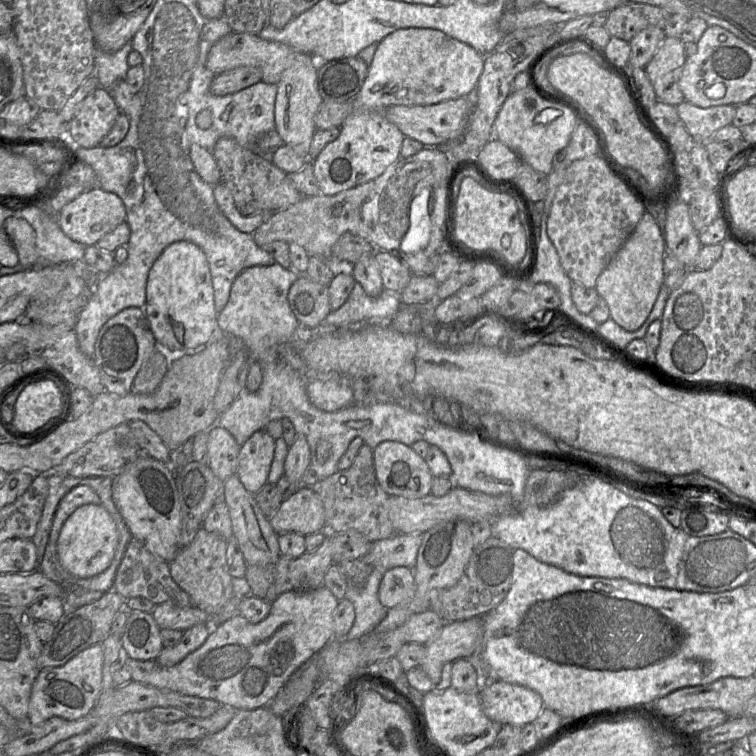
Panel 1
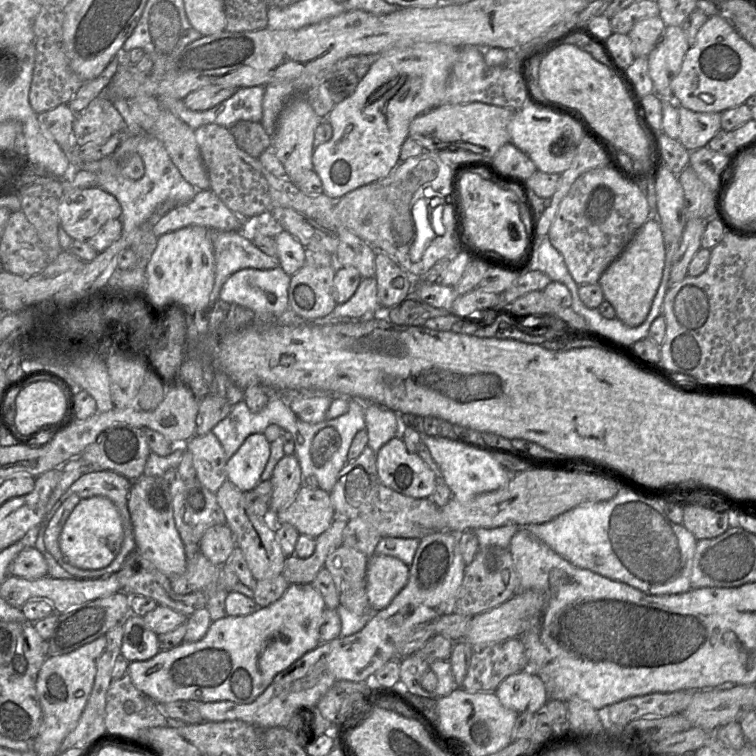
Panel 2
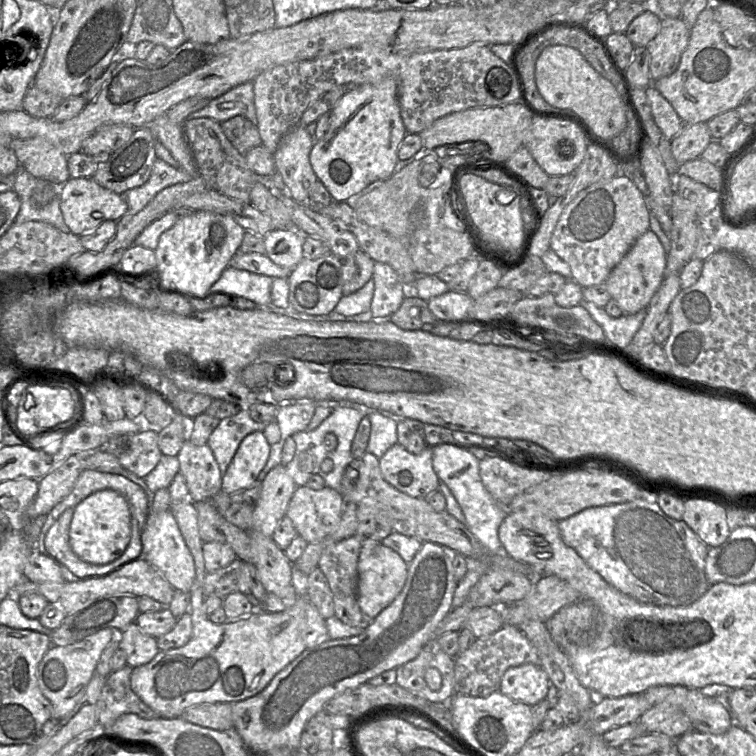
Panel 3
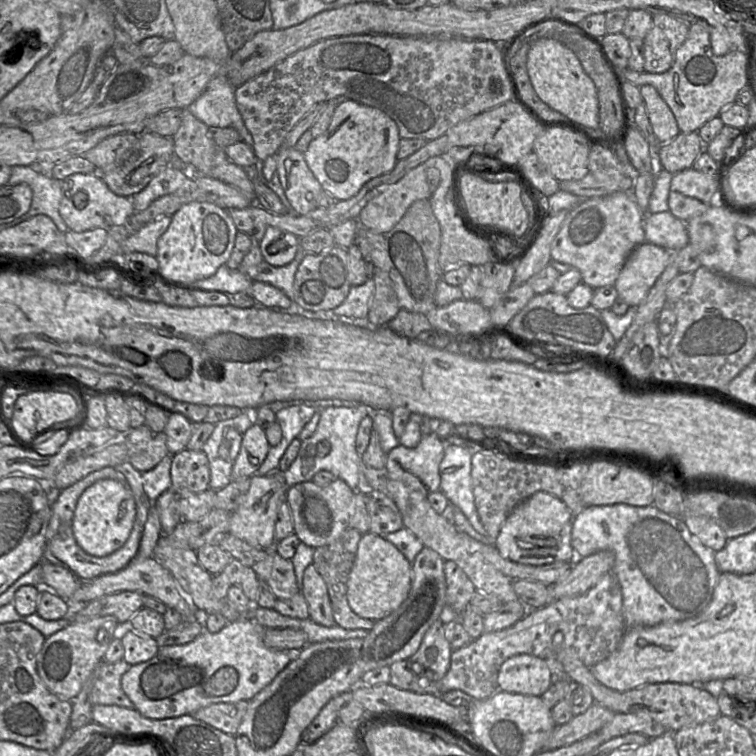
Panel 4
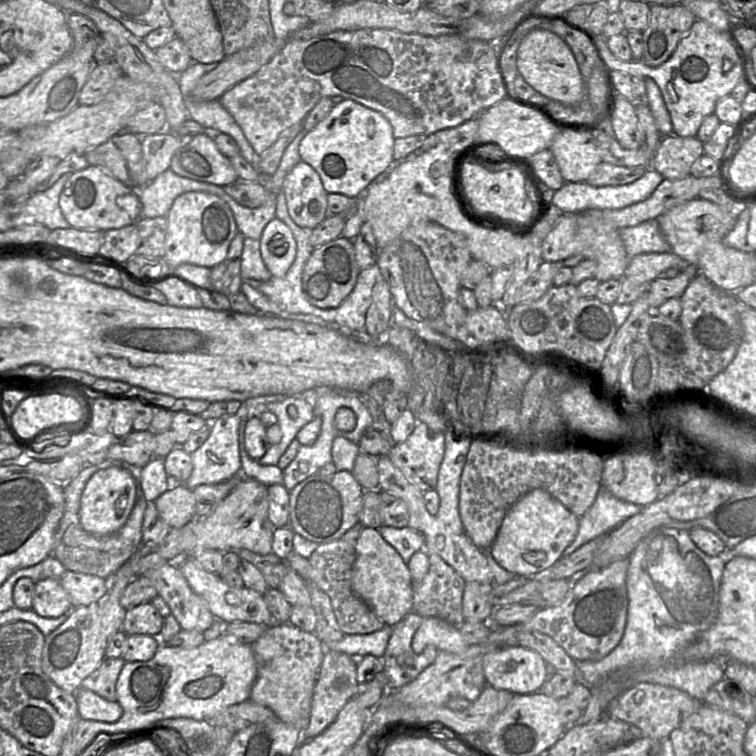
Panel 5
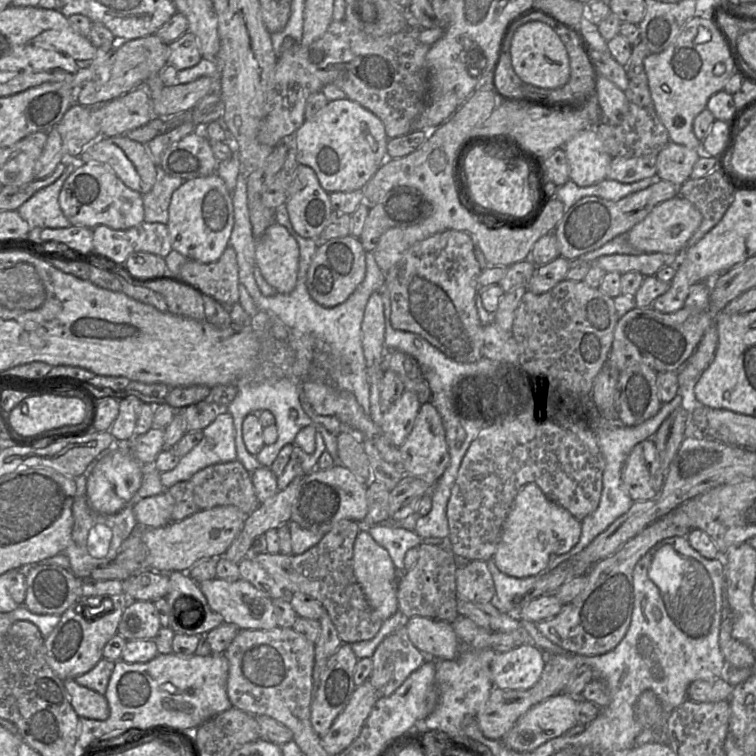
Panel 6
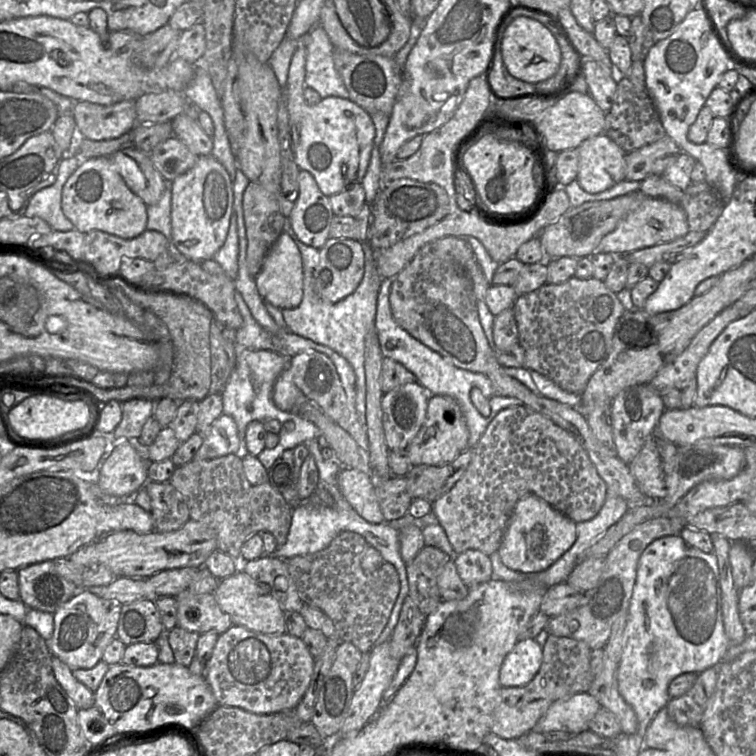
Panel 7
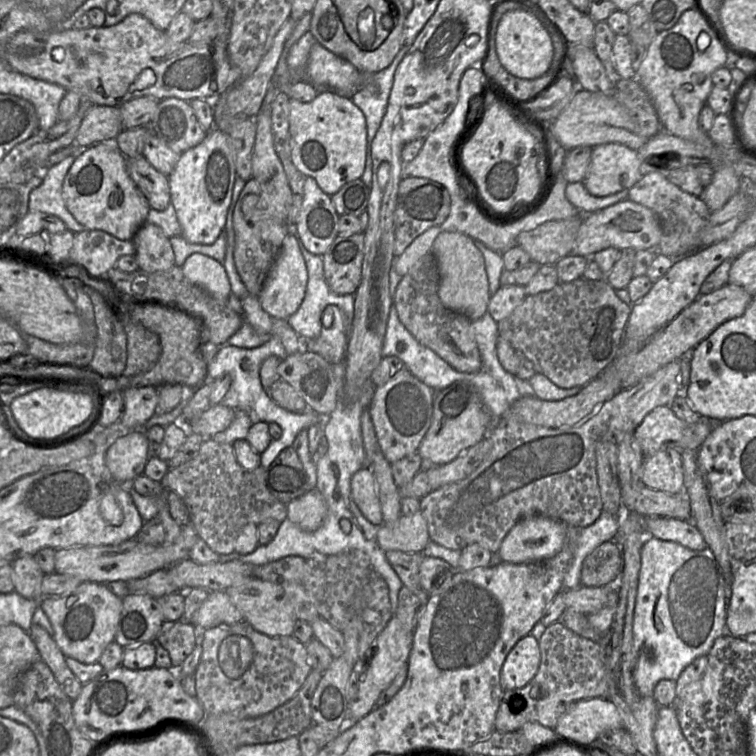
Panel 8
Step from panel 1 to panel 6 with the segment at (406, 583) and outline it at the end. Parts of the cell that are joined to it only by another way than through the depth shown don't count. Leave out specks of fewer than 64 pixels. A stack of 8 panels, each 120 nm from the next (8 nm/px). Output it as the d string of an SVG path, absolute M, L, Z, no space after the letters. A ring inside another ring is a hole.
M361 528L354 543L353 569L368 603L381 619L385 621L395 614L398 611L399 571L388 551L372 538L366 528Z

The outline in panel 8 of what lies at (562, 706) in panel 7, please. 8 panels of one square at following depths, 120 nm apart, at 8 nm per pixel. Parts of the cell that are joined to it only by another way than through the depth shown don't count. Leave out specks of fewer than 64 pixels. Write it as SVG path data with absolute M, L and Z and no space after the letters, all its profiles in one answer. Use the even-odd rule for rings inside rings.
M589 698L572 703L554 730L557 734L592 743L602 732L622 727L623 720L614 703L608 698Z

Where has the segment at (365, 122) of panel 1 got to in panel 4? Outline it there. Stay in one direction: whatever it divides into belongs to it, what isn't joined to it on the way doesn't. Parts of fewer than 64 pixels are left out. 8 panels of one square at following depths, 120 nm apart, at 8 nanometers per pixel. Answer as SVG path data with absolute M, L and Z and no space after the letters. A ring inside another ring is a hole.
M346 99L336 106L329 128L311 141L304 157L322 189L338 200L347 200L369 180L395 167L400 139L396 122L385 112Z

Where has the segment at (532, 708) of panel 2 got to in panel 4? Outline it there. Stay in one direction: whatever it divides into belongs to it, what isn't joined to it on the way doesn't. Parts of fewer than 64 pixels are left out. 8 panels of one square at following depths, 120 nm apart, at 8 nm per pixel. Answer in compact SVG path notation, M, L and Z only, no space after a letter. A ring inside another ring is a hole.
M518 654L501 665L497 681L500 691L541 696L551 685L551 671L544 659Z

